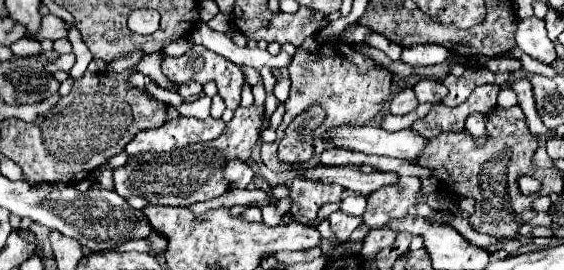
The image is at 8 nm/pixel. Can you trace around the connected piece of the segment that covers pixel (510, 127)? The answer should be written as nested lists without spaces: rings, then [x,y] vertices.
[[[517,105],[509,109],[495,107],[495,111],[487,113],[485,123],[487,133],[493,137],[493,141],[487,147],[479,149],[467,131],[449,131],[437,135],[435,139],[429,139],[429,147],[417,163],[425,163],[425,167],[431,169],[445,167],[451,177],[451,183],[441,181],[441,189],[451,193],[453,197],[475,201],[475,213],[469,217],[469,223],[475,231],[493,235],[497,239],[513,239],[519,235],[521,227],[521,223],[515,219],[521,213],[531,211],[531,203],[535,201],[535,197],[521,195],[517,187],[517,177],[533,171],[537,137],[531,135],[531,131],[527,131],[527,123]]]

